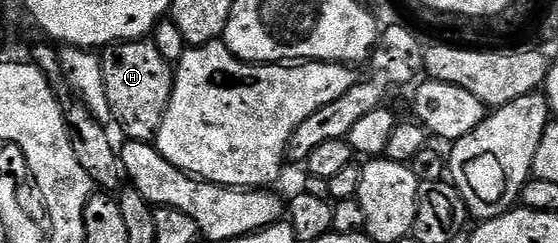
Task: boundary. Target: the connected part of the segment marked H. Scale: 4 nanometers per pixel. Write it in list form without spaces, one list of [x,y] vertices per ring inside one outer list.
[[[144,37],[110,44],[101,55],[101,73],[105,81],[105,97],[109,97],[110,118],[115,119],[128,140],[154,140],[173,93],[173,64],[161,57],[155,42]]]

